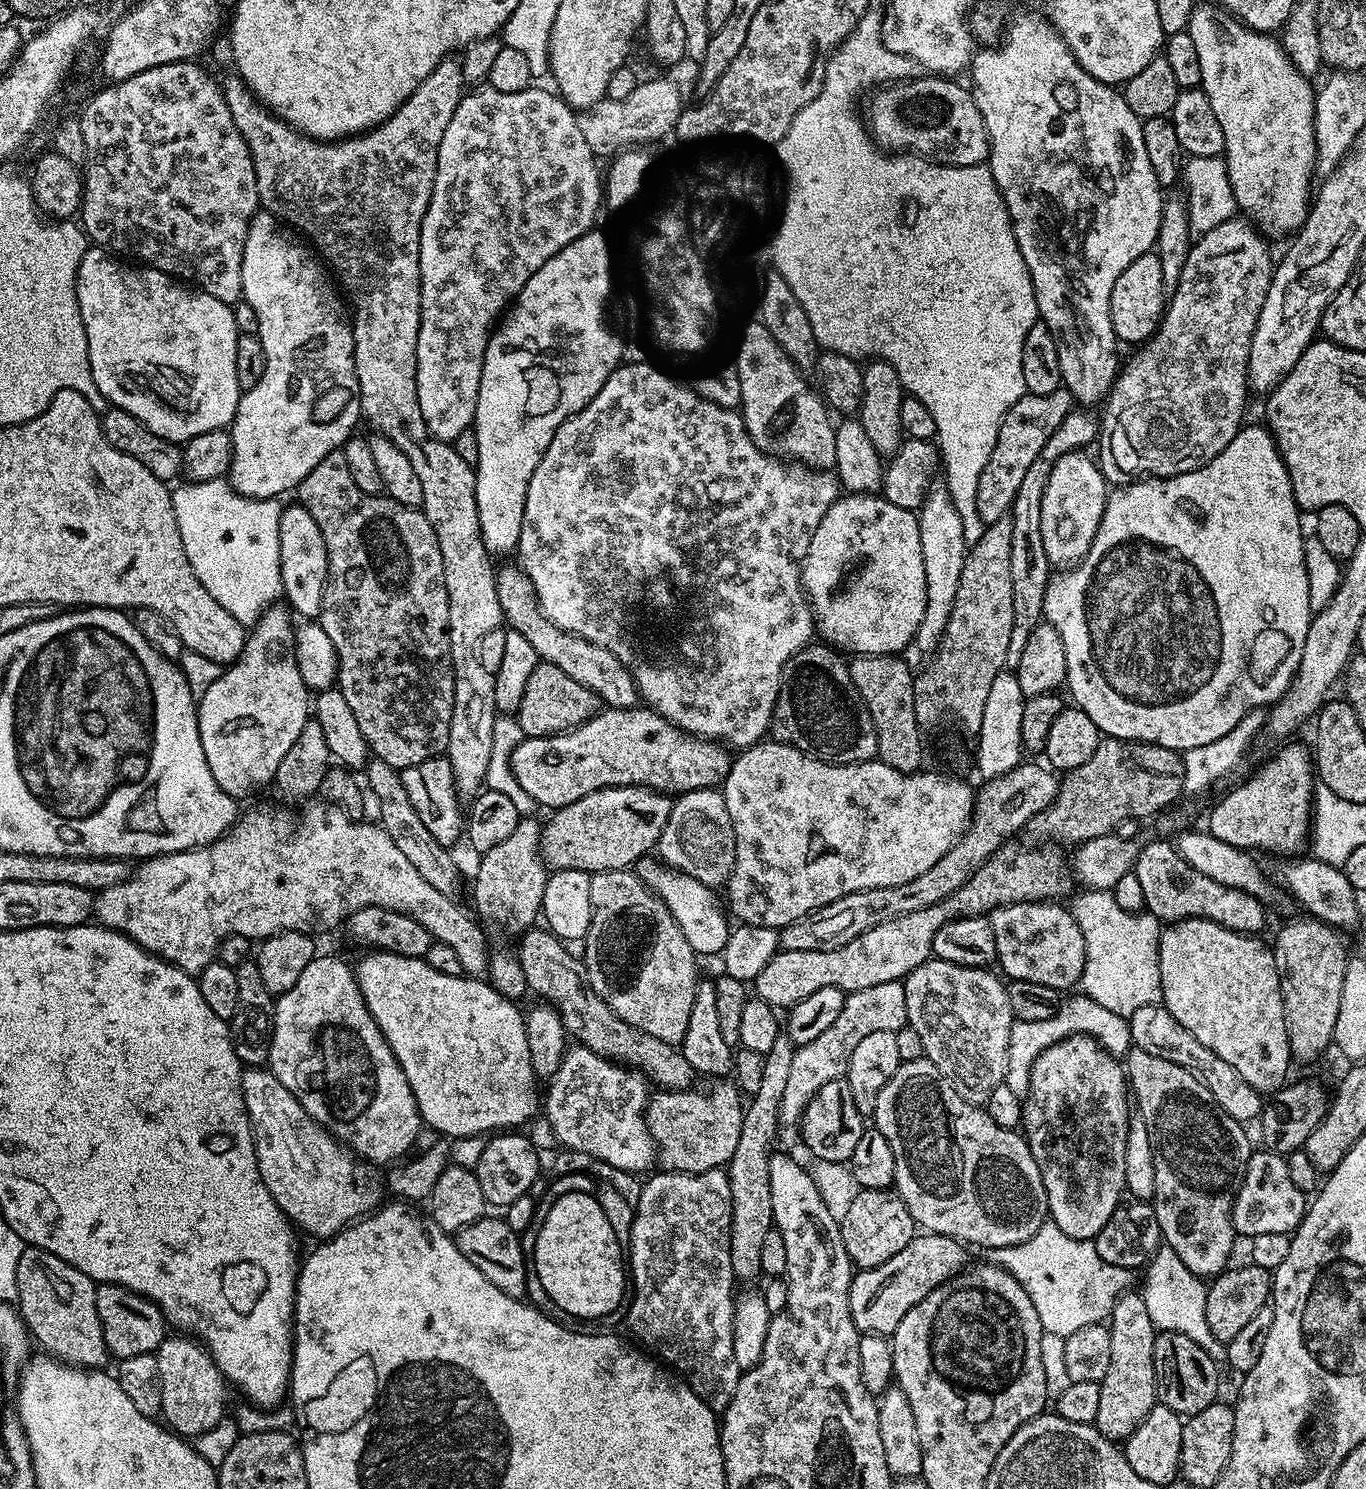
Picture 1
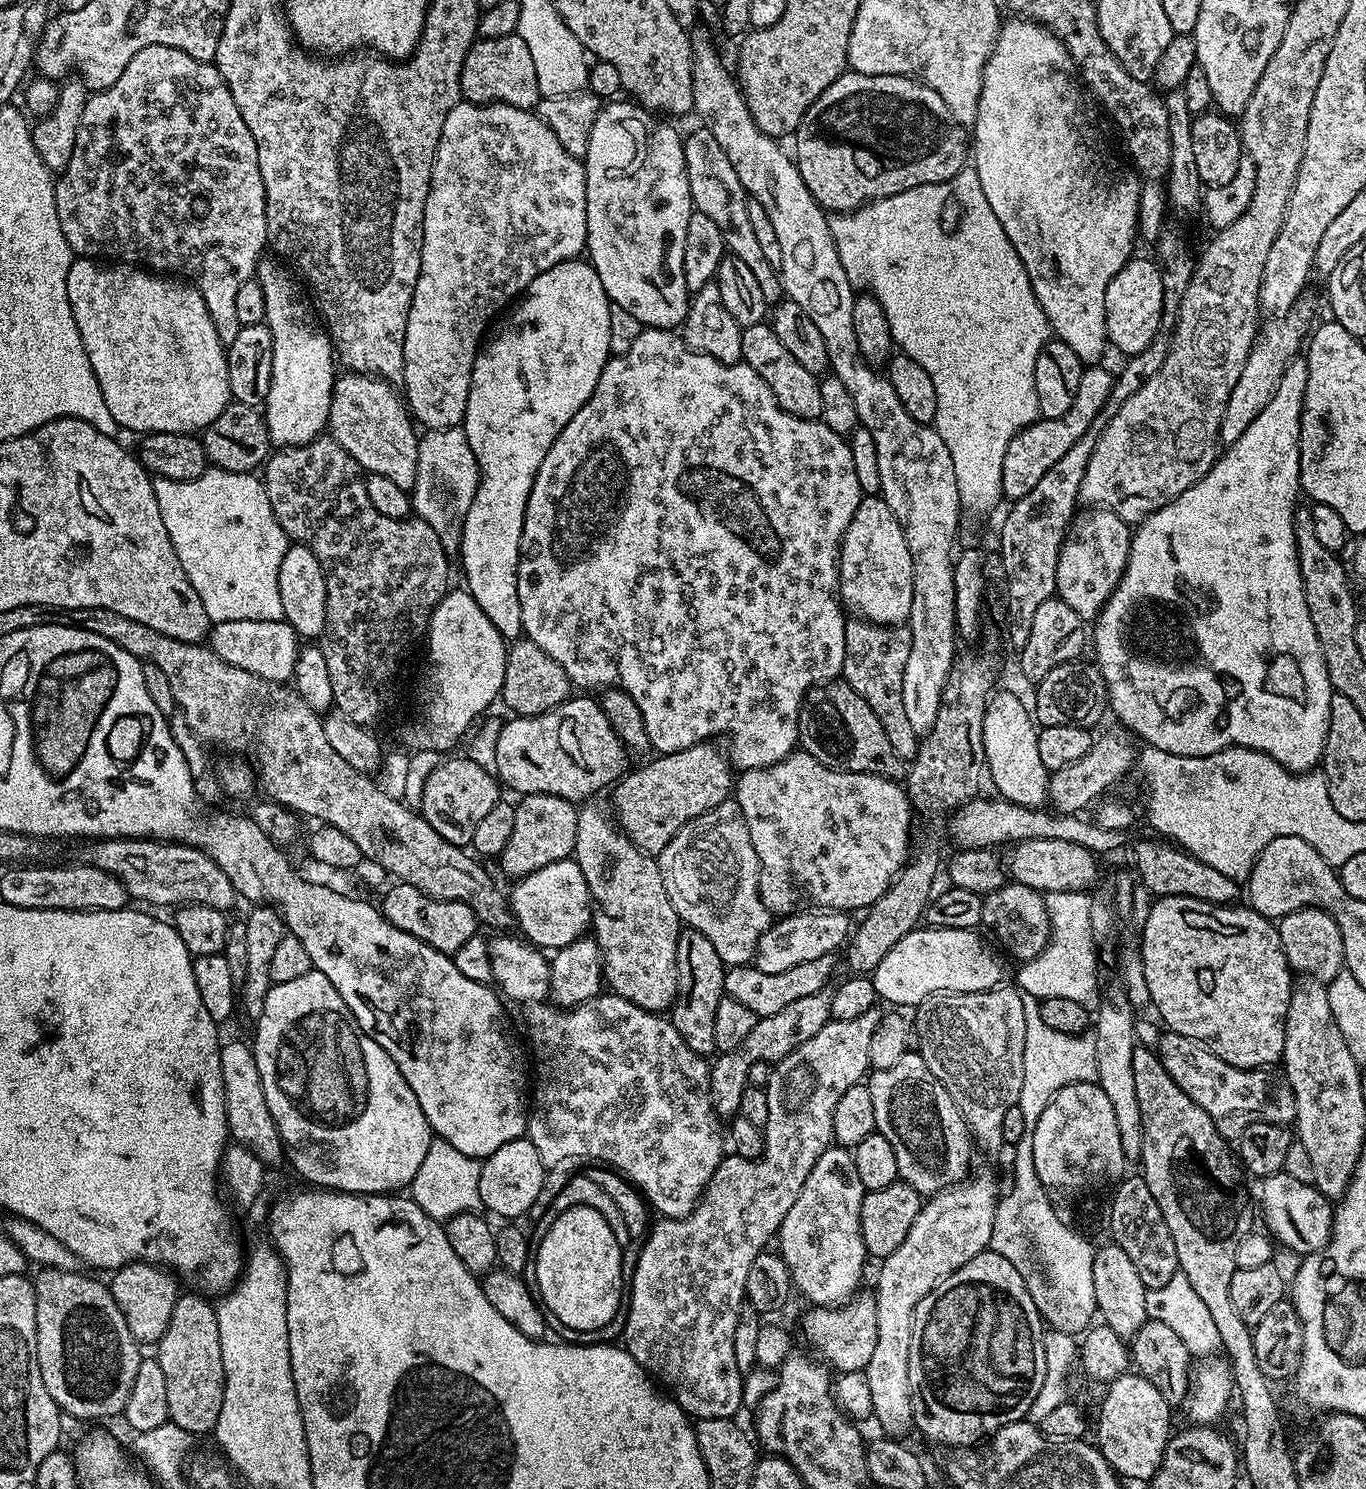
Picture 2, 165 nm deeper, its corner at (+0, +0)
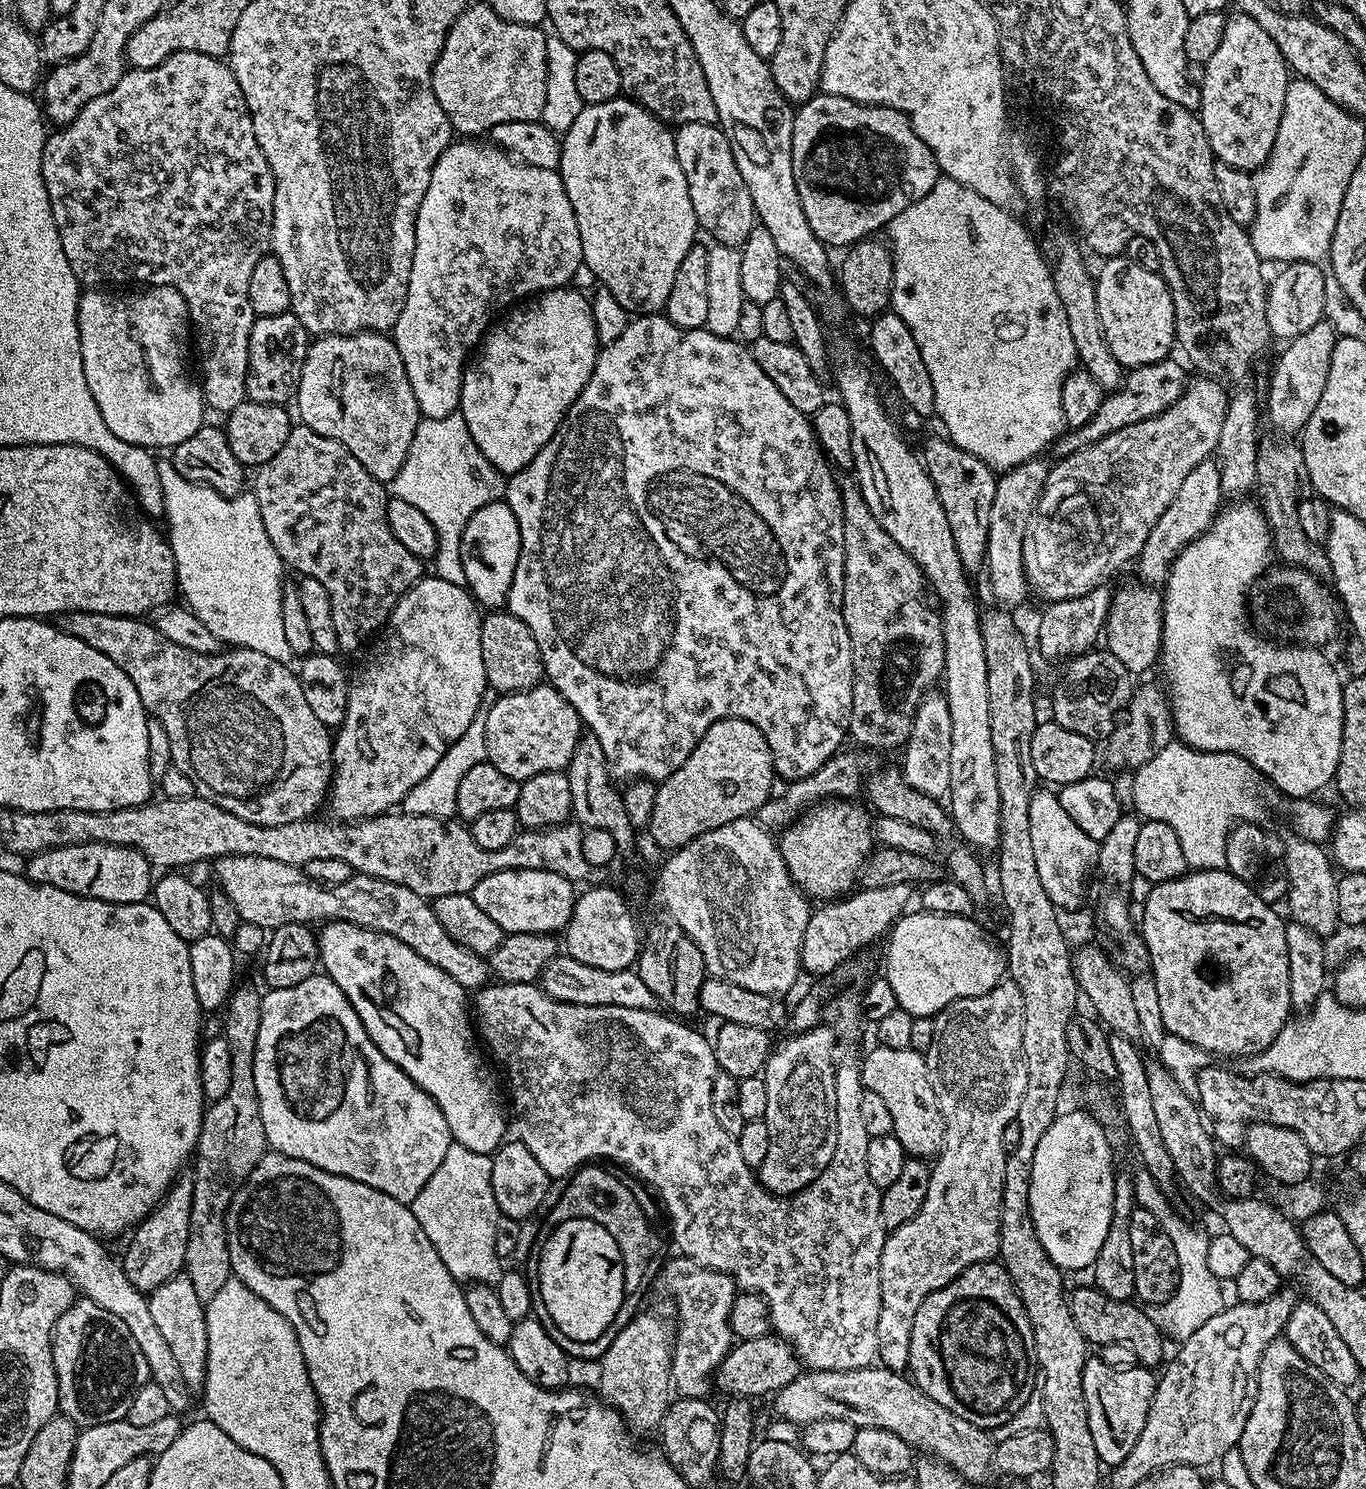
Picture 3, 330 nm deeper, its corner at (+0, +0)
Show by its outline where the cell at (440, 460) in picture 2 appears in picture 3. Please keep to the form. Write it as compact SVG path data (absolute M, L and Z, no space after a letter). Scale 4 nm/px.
M459 410L449 414L446 418L421 419L418 430L414 434L414 442L410 442L410 450L406 454L406 462L394 481L394 495L410 502L410 506L418 506L426 518L434 526L438 534L438 546L434 557L435 563L444 564L448 555L459 553L462 542L462 530L466 530L466 522L482 506L503 501L506 496L506 476L478 450L474 438L470 438L470 426L466 426L464 415Z

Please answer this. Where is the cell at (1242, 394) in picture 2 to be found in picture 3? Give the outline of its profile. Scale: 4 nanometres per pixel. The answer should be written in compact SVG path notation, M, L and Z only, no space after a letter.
M1212 458L1198 462L1198 466L1194 466L1194 470L1190 470L1190 474L1186 474L1182 487L1178 489L1178 494L1174 494L1174 502L1170 502L1170 506L1166 506L1166 514L1162 514L1162 518L1158 518L1154 530L1150 530L1150 534L1142 546L1138 557L1141 576L1139 579L1145 585L1163 585L1168 578L1169 570L1172 569L1173 562L1176 561L1176 556L1186 545L1193 544L1210 527L1221 511L1220 500L1224 499L1219 463Z

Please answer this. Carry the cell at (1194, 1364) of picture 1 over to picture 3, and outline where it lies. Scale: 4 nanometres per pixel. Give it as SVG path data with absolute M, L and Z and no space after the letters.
M1088 1286L1088 1288L1071 1289L1068 1305L1074 1314L1074 1322L1078 1330L1082 1330L1089 1345L1125 1344L1130 1346L1130 1350L1134 1350L1137 1361L1149 1370L1155 1369L1157 1367L1155 1364L1165 1363L1166 1336L1139 1303L1132 1300L1115 1300L1102 1294L1095 1286Z

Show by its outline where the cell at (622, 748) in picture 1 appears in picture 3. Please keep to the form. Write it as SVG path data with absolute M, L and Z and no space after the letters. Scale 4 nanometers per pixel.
M541 682L525 692L505 692L495 699L487 705L488 712L486 708L483 713L487 763L502 770L506 778L521 782L534 778L534 774L565 771L580 741L582 721L558 689Z

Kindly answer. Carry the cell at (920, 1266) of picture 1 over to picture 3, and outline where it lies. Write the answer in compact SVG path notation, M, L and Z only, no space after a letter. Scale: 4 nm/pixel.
M769 1334L733 1343L716 1372L714 1384L717 1389L729 1392L729 1397L755 1398L754 1396L764 1396L767 1392L779 1392L781 1388L794 1382L794 1378L799 1376L801 1371L802 1361L792 1345L775 1334Z

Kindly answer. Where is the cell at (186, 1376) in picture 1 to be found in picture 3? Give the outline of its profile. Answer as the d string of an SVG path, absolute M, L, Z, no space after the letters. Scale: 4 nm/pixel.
M187 1274L170 1278L148 1296L148 1305L150 1315L154 1318L154 1326L158 1326L163 1340L170 1346L170 1354L178 1366L178 1374L182 1374L185 1389L203 1389L208 1357L208 1334L204 1317L205 1301L198 1298L194 1282L190 1282Z

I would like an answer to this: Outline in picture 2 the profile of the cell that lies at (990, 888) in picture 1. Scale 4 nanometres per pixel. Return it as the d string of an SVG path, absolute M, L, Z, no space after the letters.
M835 955L814 958L811 962L798 962L798 966L790 966L790 970L782 970L782 974L762 974L755 966L732 966L724 974L724 995L734 998L734 1002L742 1002L749 1010L754 1010L756 1017L772 1015L785 1009L790 1002L806 995L818 994L829 987L828 979L836 968Z

